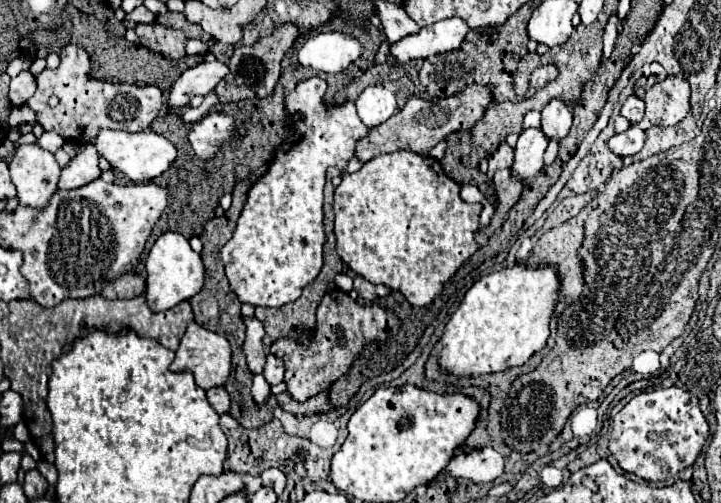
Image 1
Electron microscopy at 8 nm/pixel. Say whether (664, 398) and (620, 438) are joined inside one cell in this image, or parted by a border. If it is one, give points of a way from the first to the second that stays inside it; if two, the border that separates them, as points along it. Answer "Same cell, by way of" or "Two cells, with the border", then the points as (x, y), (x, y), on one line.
Same cell, by way of (633, 438)

